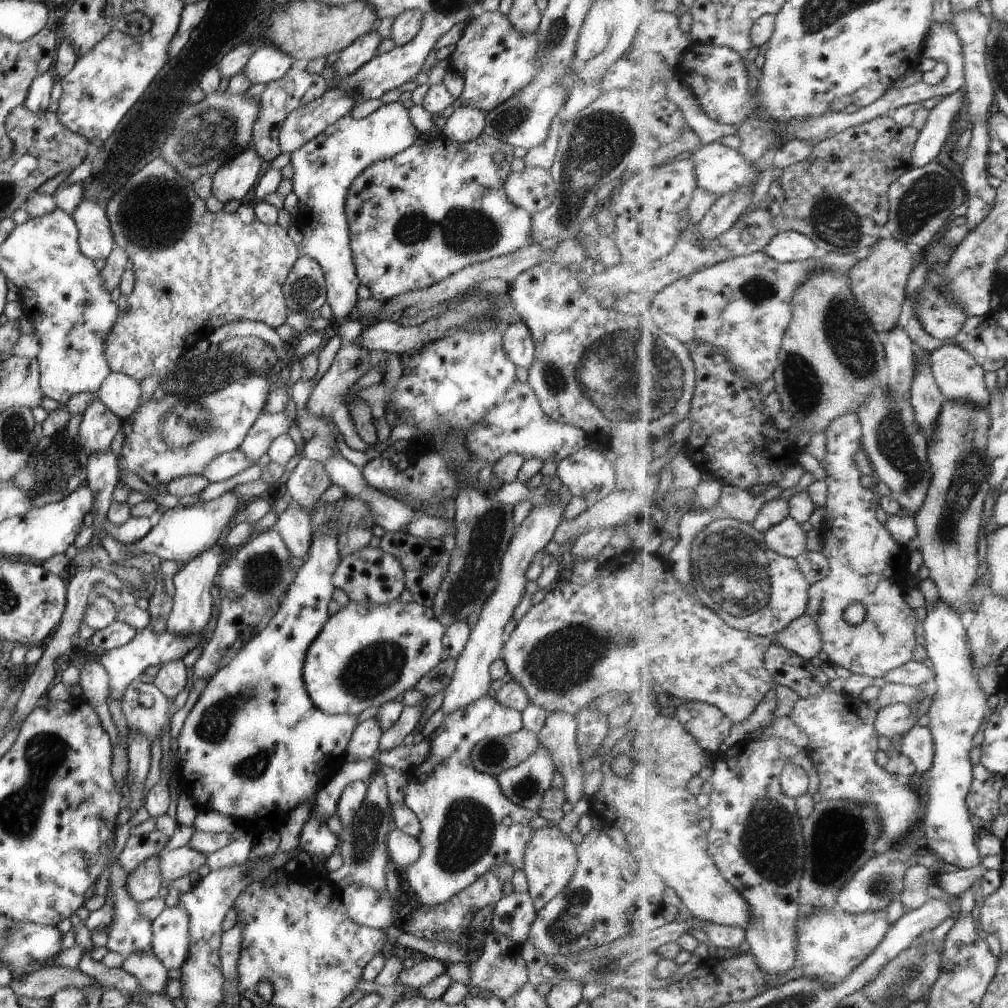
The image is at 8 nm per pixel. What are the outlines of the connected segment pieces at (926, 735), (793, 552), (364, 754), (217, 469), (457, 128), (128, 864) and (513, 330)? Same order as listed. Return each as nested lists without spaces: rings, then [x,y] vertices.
[[[915,725],[902,740],[901,754],[907,756],[921,774],[933,766],[935,751],[933,733],[929,727]]]
[[[791,516],[763,534],[771,550],[783,556],[796,559],[806,551],[808,533]]]
[[[373,717],[356,724],[345,747],[346,761],[357,762],[366,758],[374,758],[381,735],[382,730]]]
[[[233,449],[213,457],[204,467],[203,475],[210,483],[221,481],[256,464],[248,459],[239,449]]]
[[[461,105],[446,119],[441,135],[449,141],[467,142],[483,133],[485,111]]]
[[[156,828],[148,834],[128,836],[116,862],[128,875],[140,862],[157,854],[167,842],[167,836]]]
[[[519,320],[501,330],[502,349],[515,366],[528,368],[533,360],[534,344],[526,324]]]

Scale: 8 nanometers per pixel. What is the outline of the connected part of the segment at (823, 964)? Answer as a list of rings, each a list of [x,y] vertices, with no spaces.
[[[842,910],[822,911],[799,926],[798,946],[801,977],[815,977],[826,985],[843,982],[881,944],[893,925],[887,911],[854,915]]]

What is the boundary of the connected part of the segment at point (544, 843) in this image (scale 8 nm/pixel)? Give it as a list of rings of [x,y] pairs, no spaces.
[[[546,825],[532,830],[531,838],[527,841],[522,856],[522,871],[526,876],[528,895],[532,898],[532,905],[538,911],[545,906],[555,894],[571,880],[576,865],[577,850],[575,845],[557,825]]]

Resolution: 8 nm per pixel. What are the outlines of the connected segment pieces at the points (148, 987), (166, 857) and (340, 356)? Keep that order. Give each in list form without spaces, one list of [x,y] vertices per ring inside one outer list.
[[[152,951],[131,953],[123,959],[121,967],[131,974],[140,988],[148,993],[162,995],[163,987],[169,980],[167,969],[157,960]]]
[[[189,845],[164,852],[158,860],[161,878],[172,881],[180,876],[194,874],[200,866],[205,865],[205,857],[206,854]]]
[[[347,343],[337,349],[331,366],[325,371],[323,376],[316,382],[309,399],[305,403],[305,410],[314,415],[325,415],[331,417],[333,423],[344,439],[345,444],[353,451],[365,452],[372,447],[380,455],[383,451],[383,443],[376,441],[374,444],[366,444],[358,436],[353,421],[350,418],[348,408],[346,407],[346,394],[358,378],[361,378],[369,368],[369,350],[362,349],[356,343]]]

